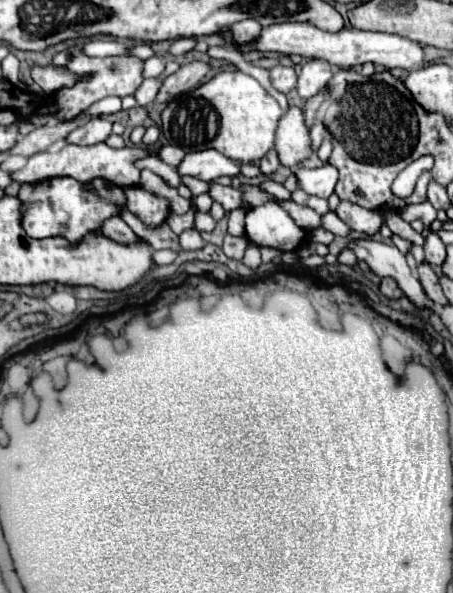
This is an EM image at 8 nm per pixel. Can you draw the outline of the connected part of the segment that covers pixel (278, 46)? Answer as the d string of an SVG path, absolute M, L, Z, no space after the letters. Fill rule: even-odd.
M284 22L284 24L274 24L274 26L266 26L262 28L260 36L250 40L250 42L244 42L244 44L238 44L234 42L232 34L230 34L230 28L222 28L218 32L226 42L230 42L232 46L236 46L240 52L280 52L280 54L286 54L286 56L292 56L292 54L298 54L298 56L304 56L304 58L320 58L320 60L326 60L334 66L340 66L340 68L352 68L352 66L358 66L358 64L366 64L366 62L372 62L372 64L382 64L386 68L420 68L424 64L424 52L422 52L422 46L414 40L408 40L404 36L396 36L396 34L382 34L382 32L364 32L364 30L356 30L356 28L346 28L342 32L326 32L326 30L320 30L308 22Z

